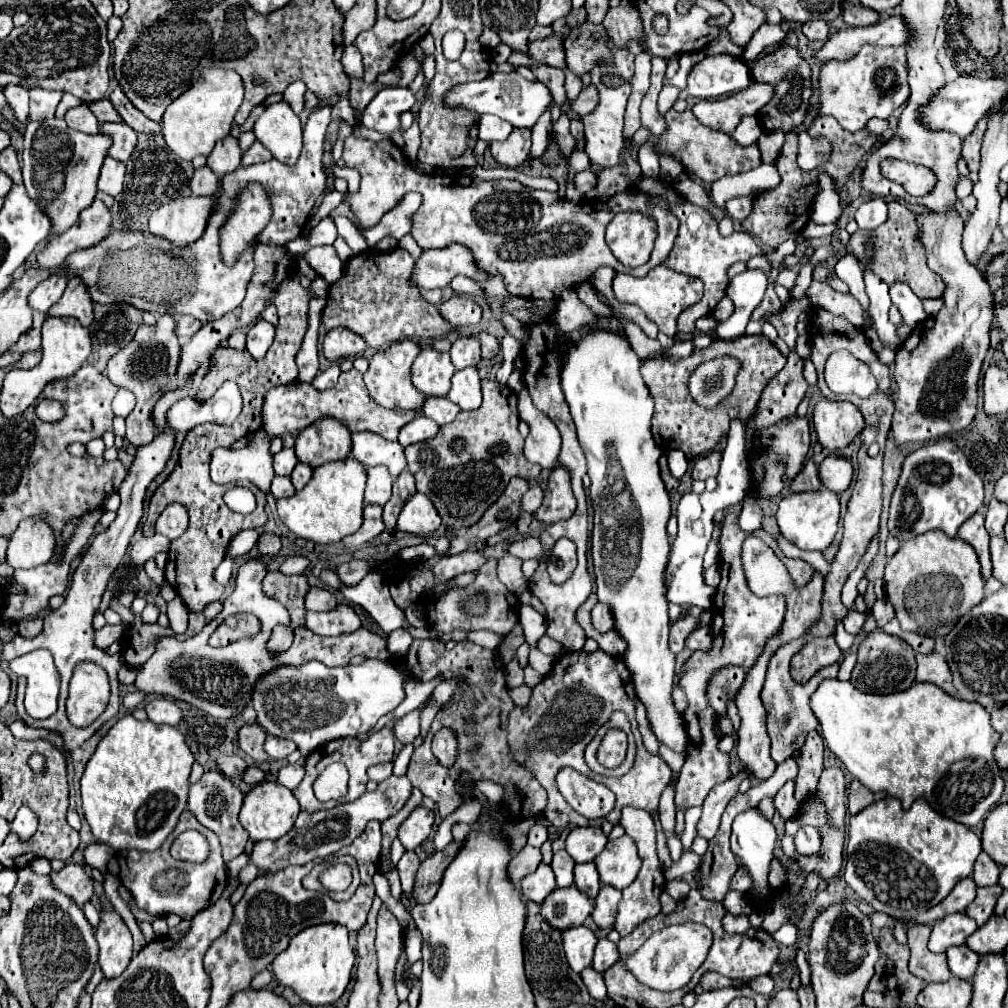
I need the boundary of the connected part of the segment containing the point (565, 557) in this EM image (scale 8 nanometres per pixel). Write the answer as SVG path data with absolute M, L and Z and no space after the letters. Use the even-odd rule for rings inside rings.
M560 538L550 553L554 562L547 564L547 572L553 583L562 584L576 568L576 546L568 538Z

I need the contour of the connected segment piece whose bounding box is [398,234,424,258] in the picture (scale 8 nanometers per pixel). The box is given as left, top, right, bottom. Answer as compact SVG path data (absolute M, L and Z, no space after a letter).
M406 234L404 238L400 238L400 248L404 248L404 250L408 250L414 258L420 258L420 254L424 252L416 242L414 242L414 238L412 238L412 234Z

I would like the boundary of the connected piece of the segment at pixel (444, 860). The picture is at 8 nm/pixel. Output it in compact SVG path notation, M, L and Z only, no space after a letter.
M450 842L442 852L434 852L430 858L426 858L420 864L418 876L414 882L414 892L412 892L418 902L422 904L430 902L436 896L444 872L450 866L450 862L456 858L460 848L462 848L462 842Z

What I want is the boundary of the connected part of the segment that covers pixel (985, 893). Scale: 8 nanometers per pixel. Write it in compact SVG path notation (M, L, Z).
M1000 884L988 886L988 888L978 888L978 894L976 894L974 902L966 908L966 914L970 918L974 918L978 926L982 926L994 914L994 906L996 906L996 900L1000 898L1000 894L1002 894Z

